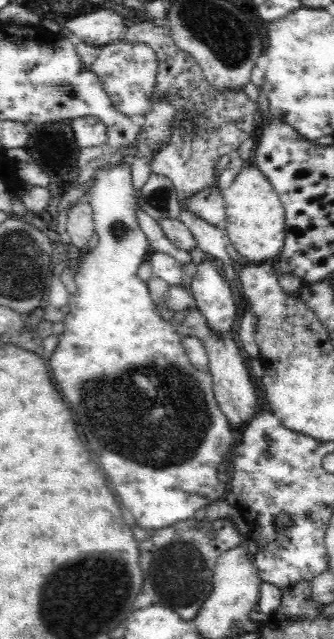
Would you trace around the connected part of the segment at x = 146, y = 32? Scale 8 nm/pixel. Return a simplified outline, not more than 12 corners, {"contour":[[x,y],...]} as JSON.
{"contour":[[168,27],[122,41],[158,57],[154,102],[176,109],[151,163],[179,202],[215,184],[222,156],[253,137],[258,105],[218,92]]}

